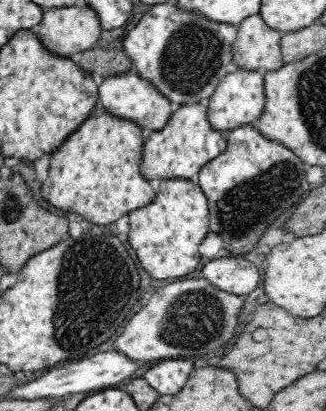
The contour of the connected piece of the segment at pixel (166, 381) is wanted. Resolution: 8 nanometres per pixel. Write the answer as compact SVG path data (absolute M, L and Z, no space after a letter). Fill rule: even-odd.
M192 358L163 359L153 365L143 377L160 395L174 395L185 386L197 363Z

